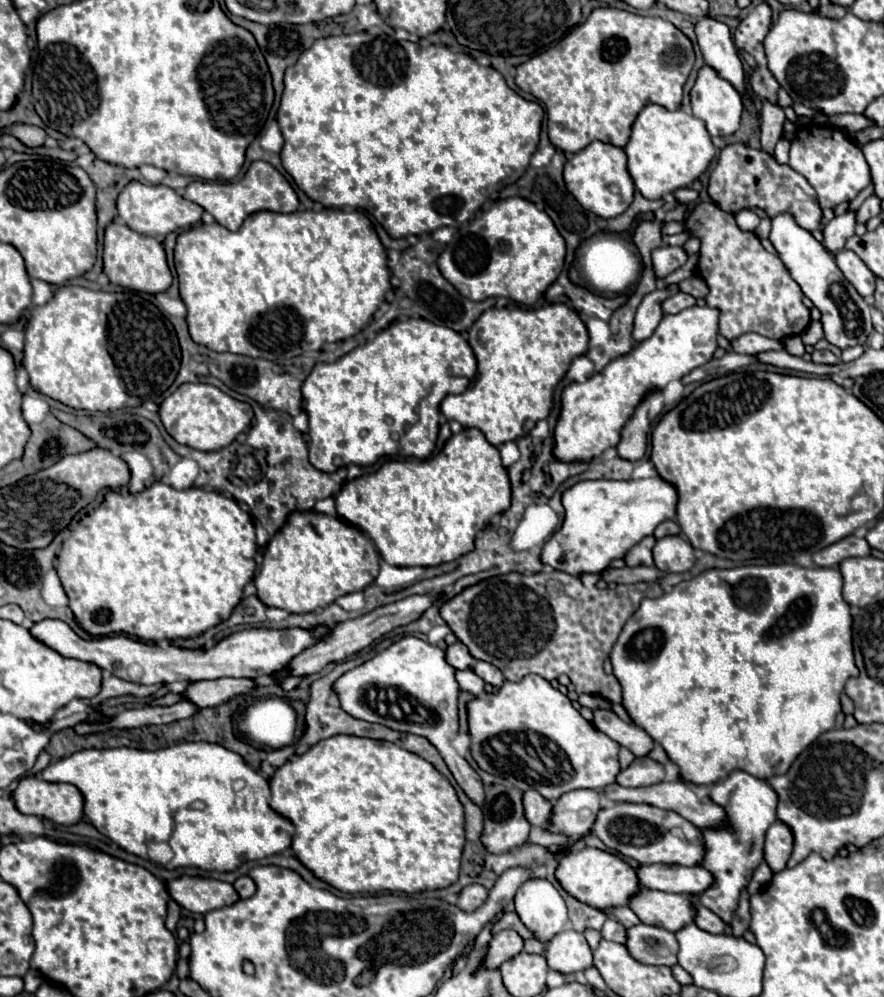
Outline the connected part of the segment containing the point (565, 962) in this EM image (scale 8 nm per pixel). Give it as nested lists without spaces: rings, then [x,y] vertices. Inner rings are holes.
[[[564,930],[546,944],[546,960],[550,970],[572,974],[592,966],[592,952],[584,934],[576,930]]]

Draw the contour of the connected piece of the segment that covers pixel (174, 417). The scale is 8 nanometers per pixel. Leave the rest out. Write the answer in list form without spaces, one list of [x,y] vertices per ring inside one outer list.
[[[182,384],[160,404],[158,414],[166,432],[176,442],[204,452],[228,446],[240,432],[248,430],[250,420],[254,416],[252,408],[246,402],[234,400],[232,396],[224,394],[222,390],[210,384]]]

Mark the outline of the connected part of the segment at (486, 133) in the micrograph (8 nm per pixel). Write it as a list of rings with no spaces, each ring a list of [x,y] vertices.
[[[368,32],[320,38],[308,50],[304,50],[298,62],[290,66],[284,74],[284,92],[276,114],[278,126],[284,136],[284,148],[280,152],[282,166],[294,178],[296,186],[308,198],[324,204],[326,208],[352,206],[372,214],[392,238],[404,238],[410,234],[420,236],[430,234],[432,230],[438,230],[442,226],[464,224],[492,192],[514,184],[524,174],[532,152],[538,148],[542,118],[544,110],[540,104],[516,94],[512,88],[506,86],[504,76],[498,70],[494,70],[492,66],[486,68],[476,64],[476,60],[468,54],[454,54],[446,46],[422,48],[420,44],[408,40],[394,40],[390,36],[370,36]]]

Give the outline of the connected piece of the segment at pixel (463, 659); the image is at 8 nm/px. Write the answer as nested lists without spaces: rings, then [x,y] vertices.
[[[454,642],[446,650],[446,662],[456,670],[468,670],[472,666],[474,658],[470,656],[468,648],[464,648],[462,642]]]

